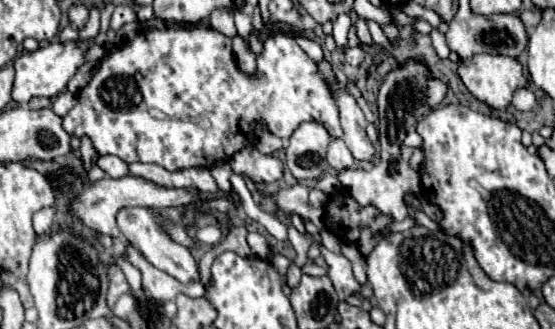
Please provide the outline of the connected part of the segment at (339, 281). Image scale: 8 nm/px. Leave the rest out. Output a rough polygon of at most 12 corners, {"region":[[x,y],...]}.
{"region":[[327,249],[321,251],[329,265],[329,279],[345,301],[361,291],[353,277],[351,261]]}

